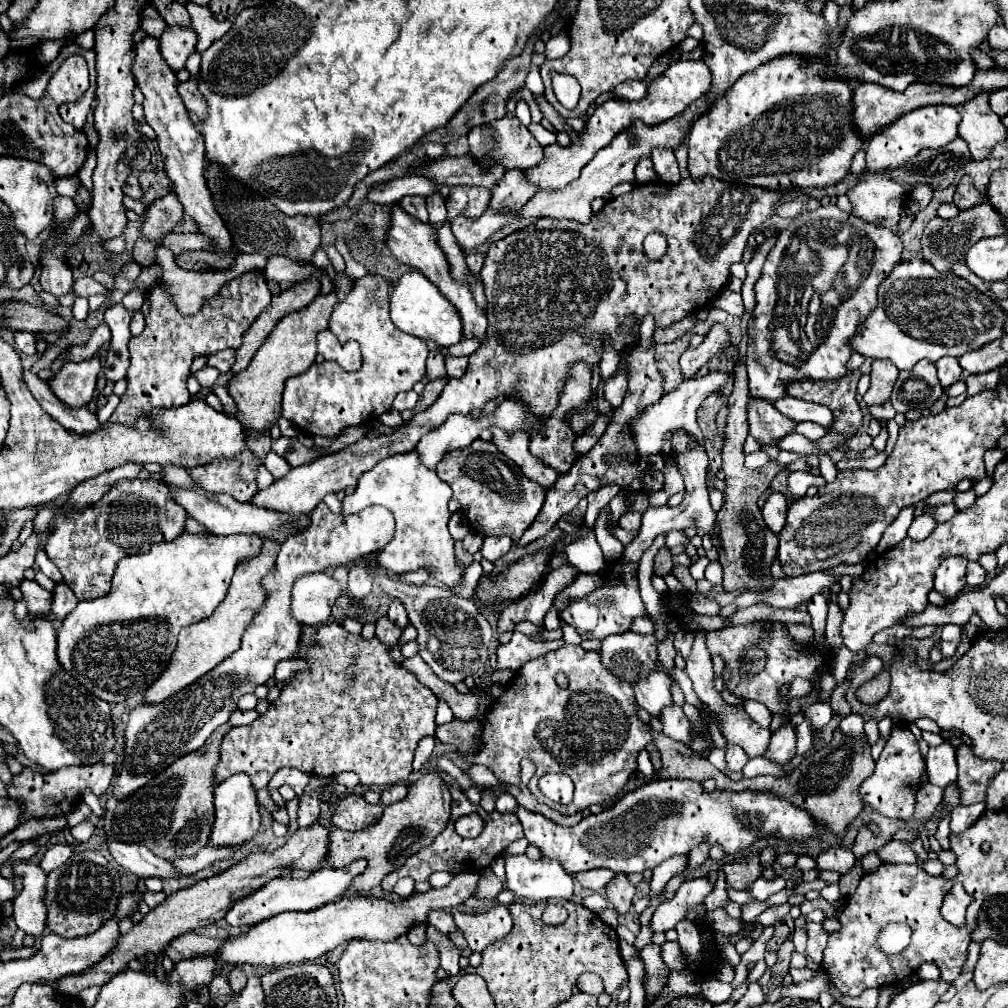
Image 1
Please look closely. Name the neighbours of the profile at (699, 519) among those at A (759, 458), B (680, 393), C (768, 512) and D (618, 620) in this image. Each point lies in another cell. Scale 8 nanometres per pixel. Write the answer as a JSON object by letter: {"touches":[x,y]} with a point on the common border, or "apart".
{"A":"apart","B":{"touches":[683,428]},"C":"apart","D":{"touches":[629,561]}}

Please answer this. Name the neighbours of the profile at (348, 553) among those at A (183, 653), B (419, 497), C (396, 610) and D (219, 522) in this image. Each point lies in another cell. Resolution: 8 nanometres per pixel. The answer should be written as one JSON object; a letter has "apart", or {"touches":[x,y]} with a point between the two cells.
{"A":{"touches":[240,640]},"B":{"touches":[385,508]},"C":"apart","D":{"touches":[300,532]}}

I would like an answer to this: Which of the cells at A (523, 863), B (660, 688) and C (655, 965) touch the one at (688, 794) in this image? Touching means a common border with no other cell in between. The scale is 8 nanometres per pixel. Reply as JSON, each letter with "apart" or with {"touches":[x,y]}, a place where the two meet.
{"A":{"touches":[560,865]},"B":"apart","C":"apart"}

